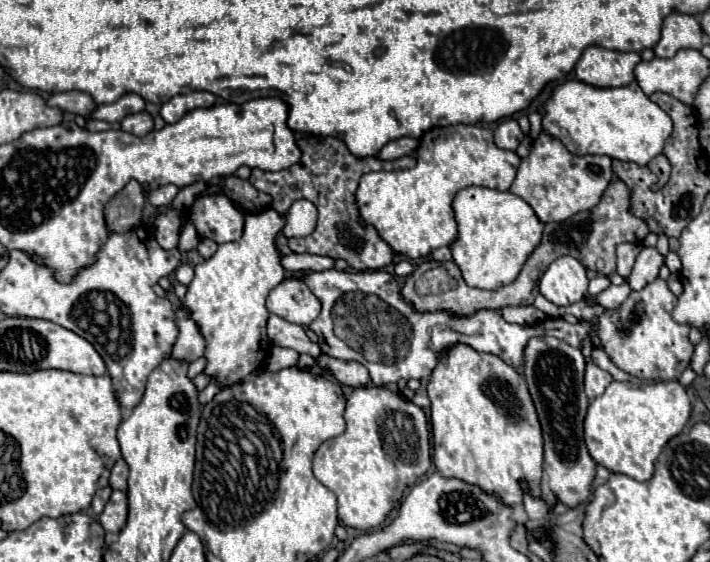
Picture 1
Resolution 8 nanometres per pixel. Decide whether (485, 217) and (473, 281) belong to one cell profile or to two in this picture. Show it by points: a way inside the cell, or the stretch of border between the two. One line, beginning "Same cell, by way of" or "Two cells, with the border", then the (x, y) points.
Same cell, by way of (497, 241), (481, 270)

